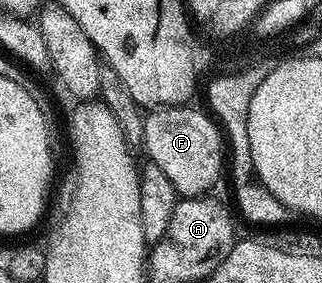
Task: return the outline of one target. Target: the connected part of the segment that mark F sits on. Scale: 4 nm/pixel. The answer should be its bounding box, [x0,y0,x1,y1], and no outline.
[141,108,225,198]

